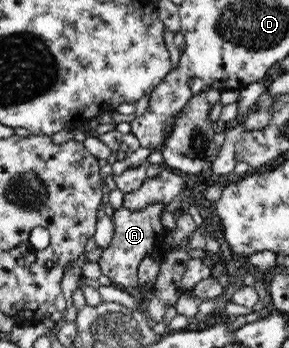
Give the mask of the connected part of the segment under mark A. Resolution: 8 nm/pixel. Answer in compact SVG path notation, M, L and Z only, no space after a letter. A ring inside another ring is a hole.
M162 202L149 204L143 210L135 212L122 206L114 209L110 217L114 224L114 237L108 248L103 249L103 254L98 260L101 274L110 278L112 284L119 288L135 292L138 287L138 266L145 255L155 254L165 244L164 238L170 230L165 229L161 222L162 212L165 210Z

